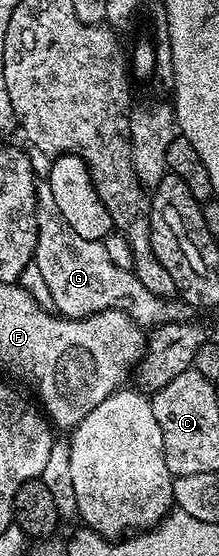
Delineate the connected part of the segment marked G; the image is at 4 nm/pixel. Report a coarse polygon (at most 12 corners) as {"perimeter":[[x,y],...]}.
{"perimeter":[[35,189],[33,263],[60,316],[121,310],[140,326],[183,322],[190,304],[149,294],[105,246]]}

